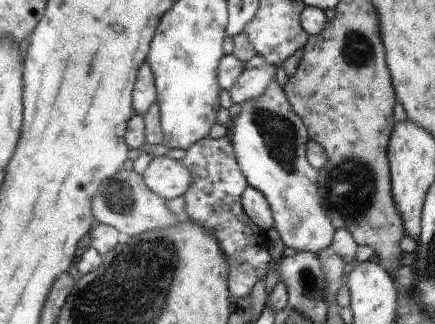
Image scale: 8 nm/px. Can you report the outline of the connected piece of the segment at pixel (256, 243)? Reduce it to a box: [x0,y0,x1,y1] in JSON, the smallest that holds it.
[181,133,271,298]

